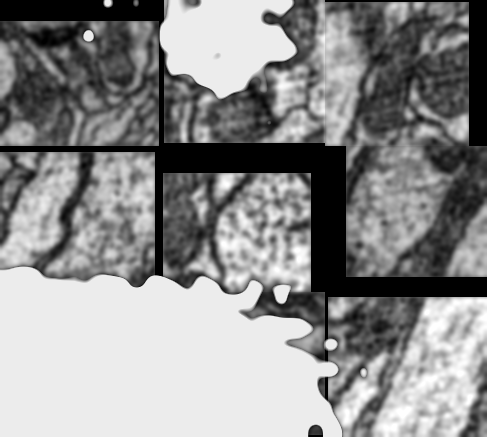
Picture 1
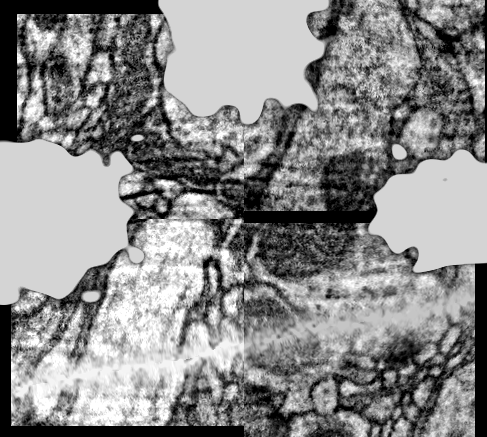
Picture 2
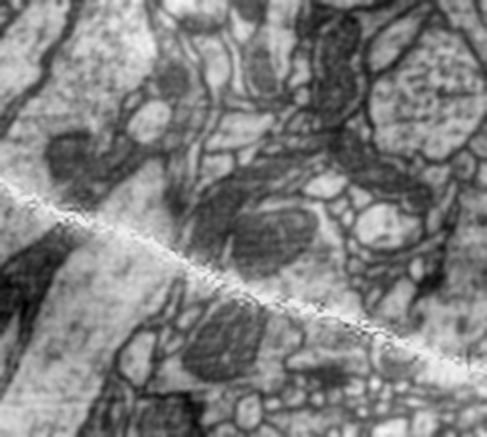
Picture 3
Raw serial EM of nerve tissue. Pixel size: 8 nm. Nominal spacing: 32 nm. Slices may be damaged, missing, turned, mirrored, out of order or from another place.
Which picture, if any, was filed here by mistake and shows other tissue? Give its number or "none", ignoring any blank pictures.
none

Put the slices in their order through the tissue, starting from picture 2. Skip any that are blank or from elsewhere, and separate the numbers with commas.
2, 3, 1

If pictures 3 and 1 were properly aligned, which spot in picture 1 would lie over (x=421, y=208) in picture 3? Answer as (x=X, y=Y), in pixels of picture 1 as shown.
(x=320, y=319)

